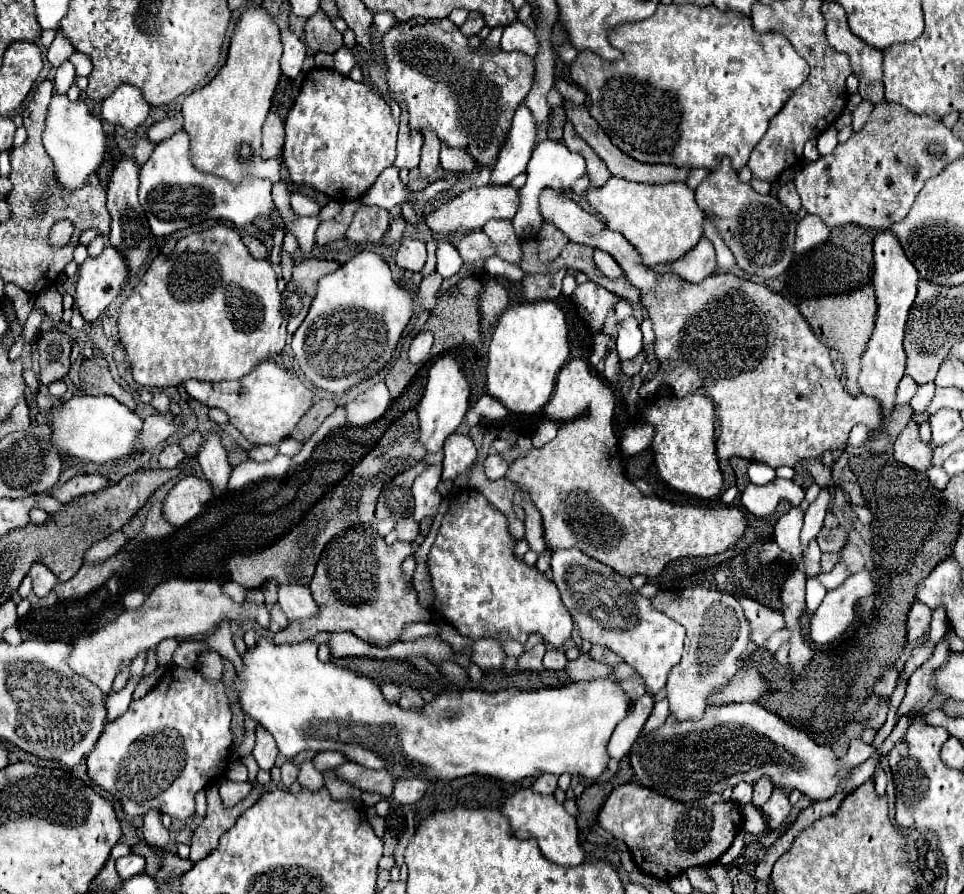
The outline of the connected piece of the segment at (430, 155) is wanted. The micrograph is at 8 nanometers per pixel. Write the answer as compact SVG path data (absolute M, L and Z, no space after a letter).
M434 132L424 134L424 146L422 146L422 160L420 160L420 178L432 178L432 174L438 168L438 152L440 152L440 140L434 136Z

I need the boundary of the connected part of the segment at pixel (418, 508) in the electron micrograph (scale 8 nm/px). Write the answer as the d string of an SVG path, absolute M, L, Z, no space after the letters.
M434 464L428 466L412 484L412 494L414 494L414 514L412 518L416 522L420 522L426 516L436 516L442 496L436 490L438 482L440 482L440 472L442 472L442 464Z

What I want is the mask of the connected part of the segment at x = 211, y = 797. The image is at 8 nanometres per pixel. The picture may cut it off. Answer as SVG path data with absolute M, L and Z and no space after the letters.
M256 784L252 788L252 792L242 802L238 802L232 810L228 810L222 804L218 792L206 792L208 812L206 812L206 818L202 820L202 824L194 830L194 836L192 836L192 850L190 850L192 862L206 858L218 846L220 836L234 826L234 820L238 820L238 816L262 796L262 788L264 786Z

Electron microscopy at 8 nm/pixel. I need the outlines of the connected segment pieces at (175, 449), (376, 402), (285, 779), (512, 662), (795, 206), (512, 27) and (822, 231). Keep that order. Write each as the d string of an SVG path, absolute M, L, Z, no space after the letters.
M168 444L160 450L158 454L158 460L160 460L160 466L162 468L176 468L182 460L184 460L184 450L180 444Z
M380 380L378 384L374 384L366 392L362 392L356 400L352 400L350 404L346 404L348 422L352 426L370 424L370 422L378 420L388 410L390 402L392 402L390 392L388 392L384 380Z
M285 762L281 768L281 780L286 788L289 788L296 780L299 768L292 762Z
M538 644L530 652L524 652L520 658L506 658L504 670L506 672L516 672L516 670L544 670L542 658L544 658L546 646Z
M794 180L786 182L784 186L780 186L780 190L778 190L778 200L780 200L784 206L788 206L788 210L794 212L794 214L800 210L800 196L798 196L798 192L796 192Z
M520 20L516 24L508 24L502 34L502 48L504 50L520 50L526 56L534 56L538 50L538 42L534 32Z
M806 214L806 218L802 218L796 228L796 244L794 244L796 254L804 254L806 250L822 244L828 238L828 234L830 234L828 226L818 216Z

